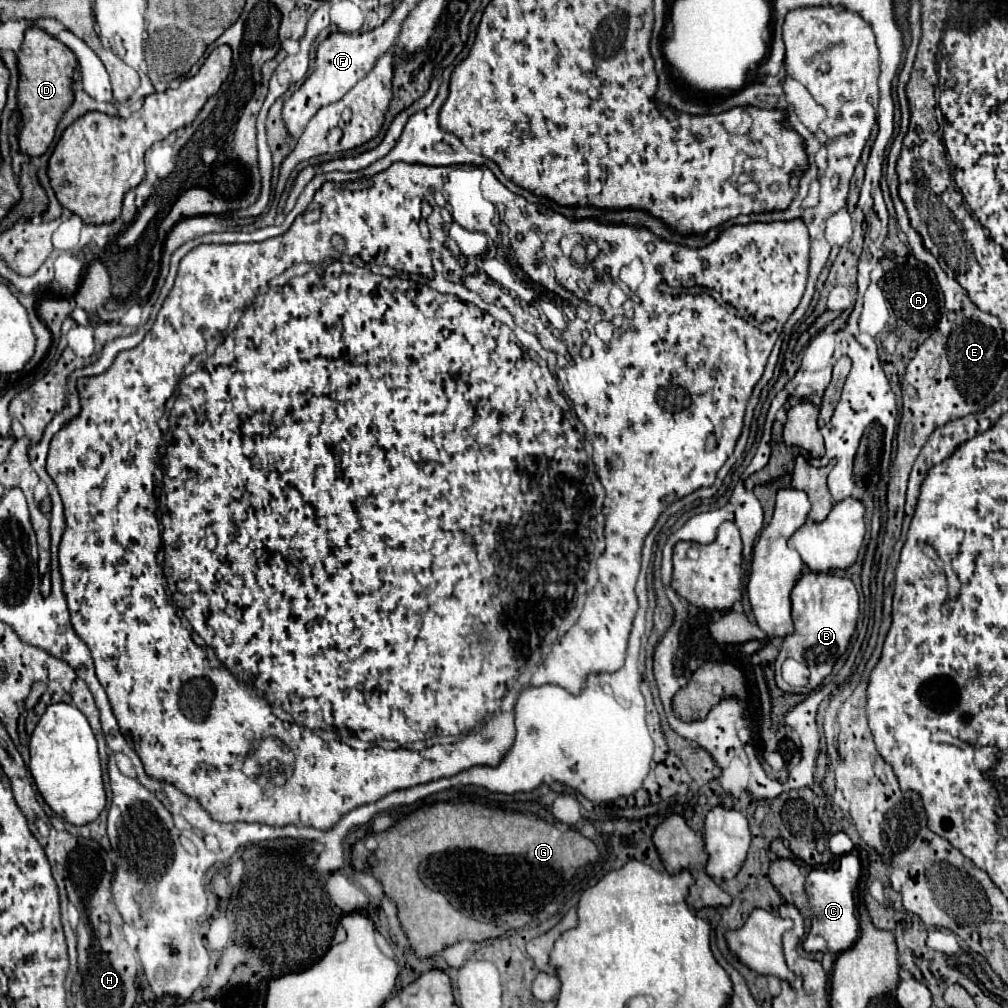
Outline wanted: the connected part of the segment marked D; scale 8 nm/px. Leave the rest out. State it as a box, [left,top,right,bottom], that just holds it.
[17,25,77,157]

